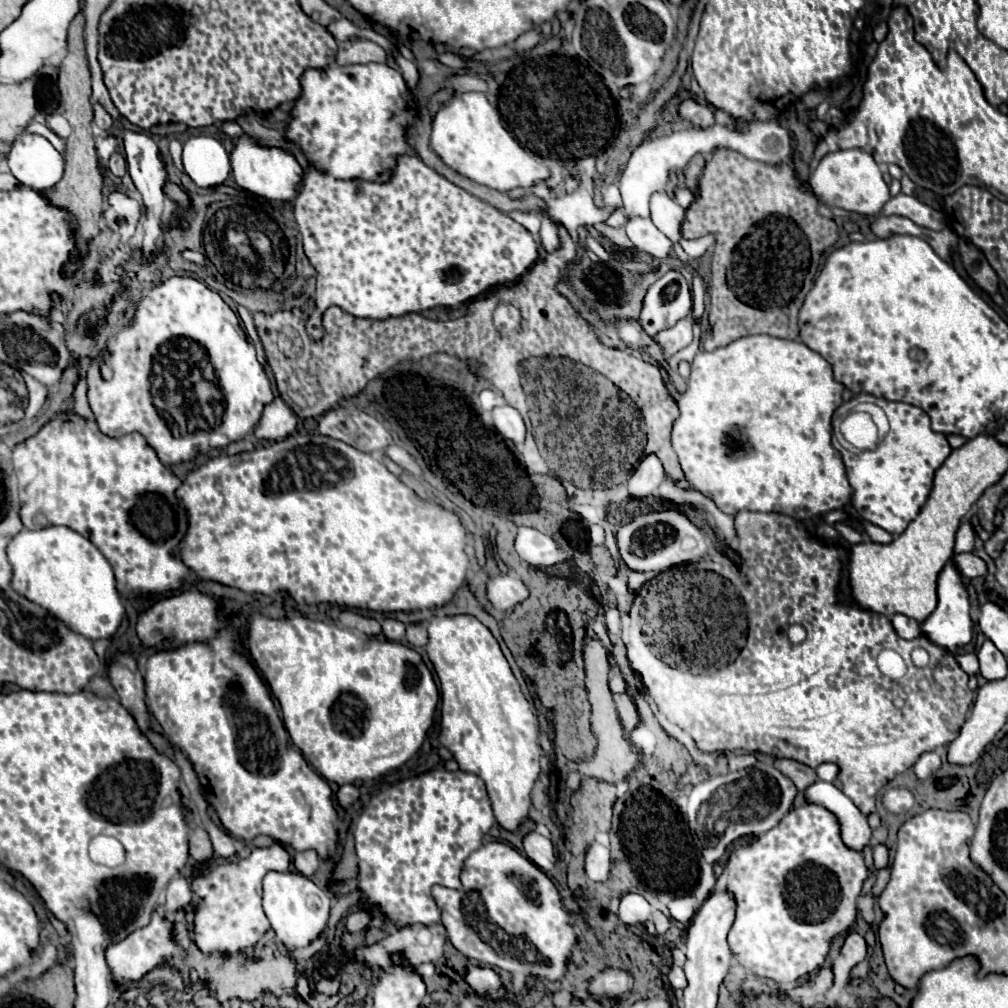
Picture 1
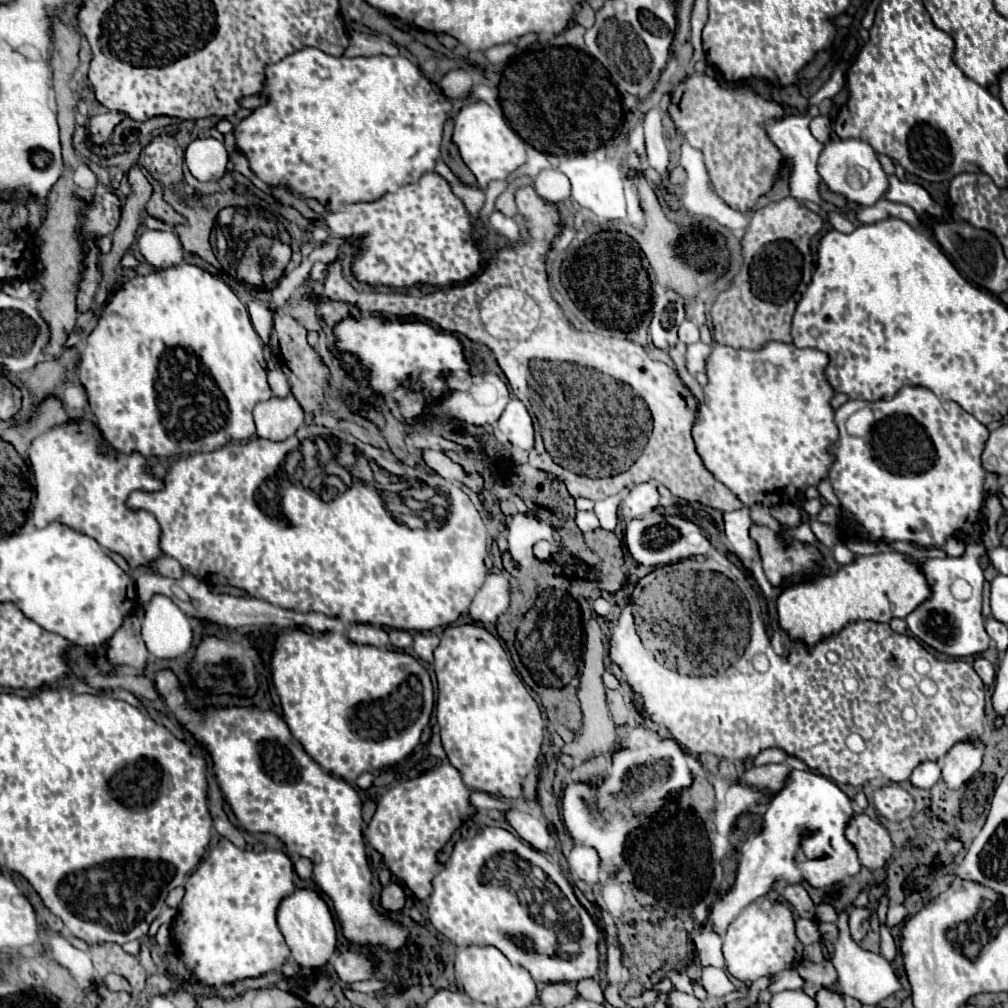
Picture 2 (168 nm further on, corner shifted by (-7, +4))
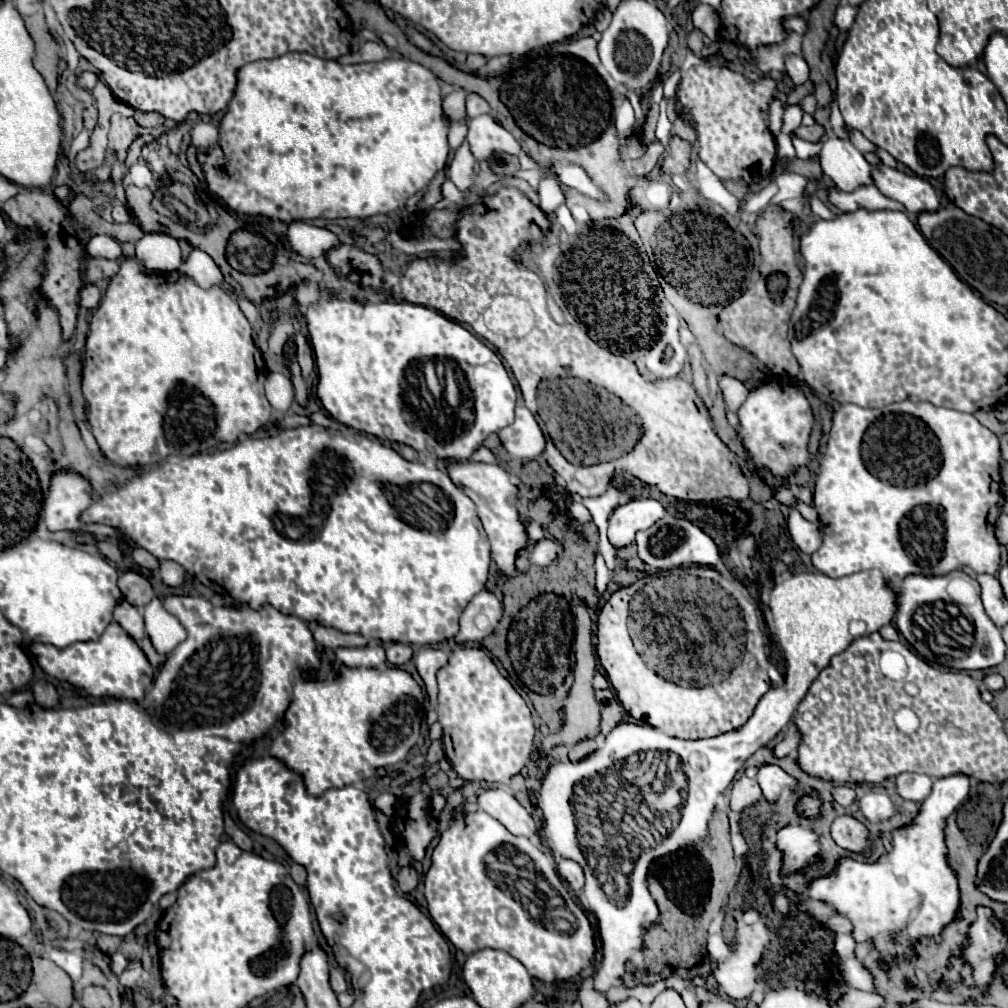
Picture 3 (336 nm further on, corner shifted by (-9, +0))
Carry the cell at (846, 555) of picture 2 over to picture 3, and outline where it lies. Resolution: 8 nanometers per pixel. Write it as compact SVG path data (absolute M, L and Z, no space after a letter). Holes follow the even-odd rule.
M897 402L897 404L877 408L877 410L861 408L857 404L841 404L833 414L827 448L825 448L825 454L819 464L815 492L813 492L813 508L819 514L819 524L821 524L821 532L823 532L823 542L821 542L819 550L811 554L813 566L825 576L855 574L861 570L879 570L879 572L883 572L887 586L893 590L897 590L897 586L909 574L945 576L953 570L961 570L963 566L971 568L975 574L997 574L999 562L1001 562L1001 548L995 538L995 522L997 522L999 510L1003 506L999 462L1001 462L999 436L993 434L989 428L985 428L973 414L965 414L965 412L951 410L951 408L937 408L929 402ZM917 506L921 506L921 508L935 506L935 508L939 508L939 516L909 516Z

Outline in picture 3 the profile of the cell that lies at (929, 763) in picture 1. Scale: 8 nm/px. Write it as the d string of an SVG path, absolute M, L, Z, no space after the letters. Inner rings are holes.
M899 774L895 778L895 786L897 786L897 794L905 800L913 800L913 802L921 802L925 800L925 796L929 796L933 780L929 776L923 774Z

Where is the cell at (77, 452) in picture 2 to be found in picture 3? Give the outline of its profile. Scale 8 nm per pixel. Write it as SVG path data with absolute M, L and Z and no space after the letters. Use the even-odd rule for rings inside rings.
M61 470L51 480L51 492L45 500L45 524L49 530L89 532L95 538L119 538L119 532L109 526L83 526L77 516L97 498L87 480L67 470Z

